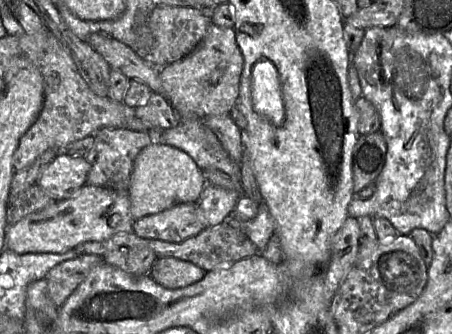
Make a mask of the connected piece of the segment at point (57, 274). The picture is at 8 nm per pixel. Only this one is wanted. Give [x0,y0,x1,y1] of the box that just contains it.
[46,255,106,308]

